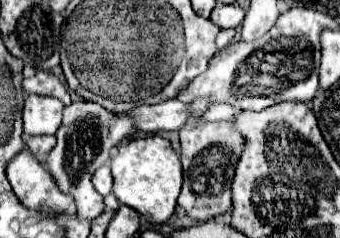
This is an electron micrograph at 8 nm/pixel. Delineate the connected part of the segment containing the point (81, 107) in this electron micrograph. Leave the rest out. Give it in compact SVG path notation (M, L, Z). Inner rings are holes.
M77 101L65 107L63 123L57 131L57 145L53 147L51 155L43 163L51 175L55 175L55 181L59 187L63 187L63 193L73 195L79 219L95 219L103 213L103 195L99 195L91 183L91 175L95 169L105 165L111 159L111 153L115 151L115 145L129 139L135 133L135 127L129 119L115 117L111 111L103 109L99 103L93 101Z

